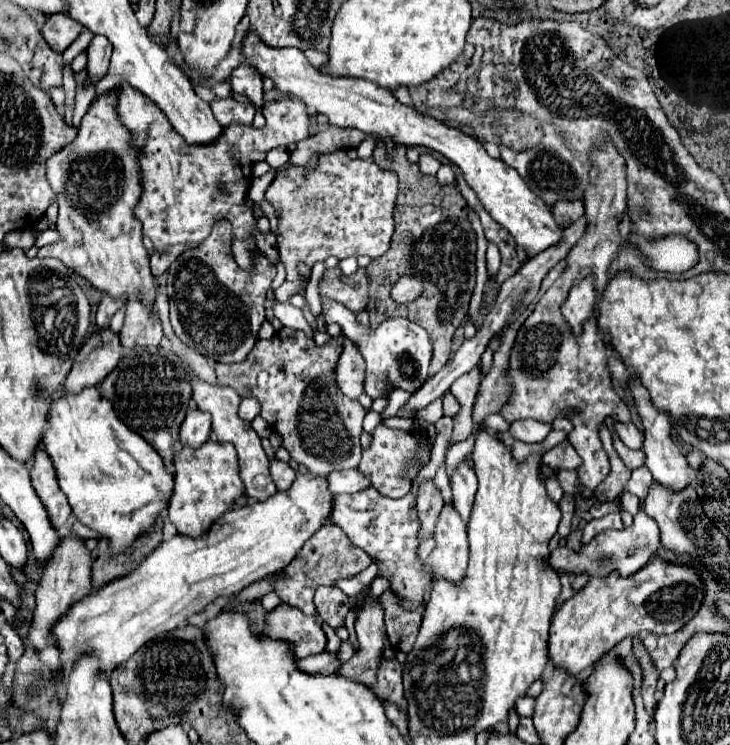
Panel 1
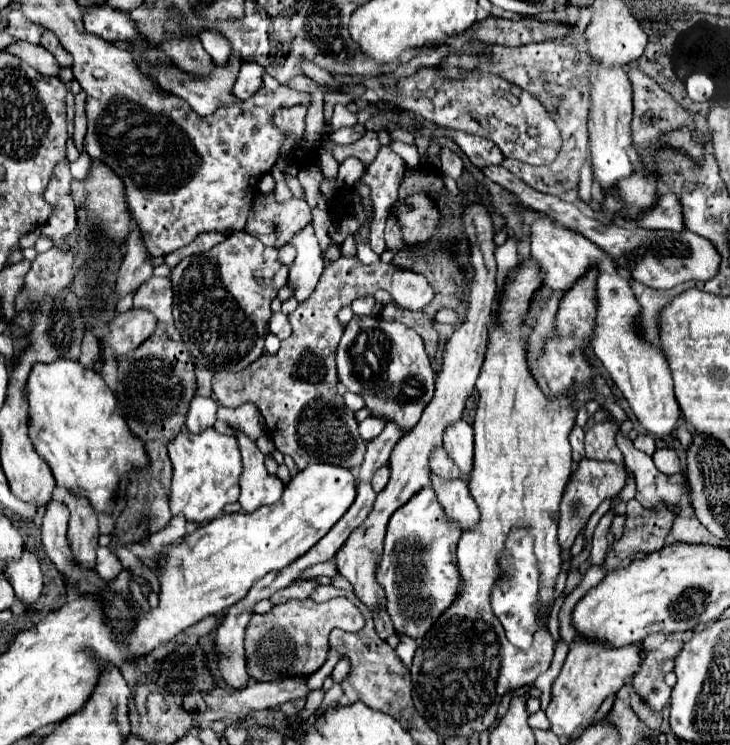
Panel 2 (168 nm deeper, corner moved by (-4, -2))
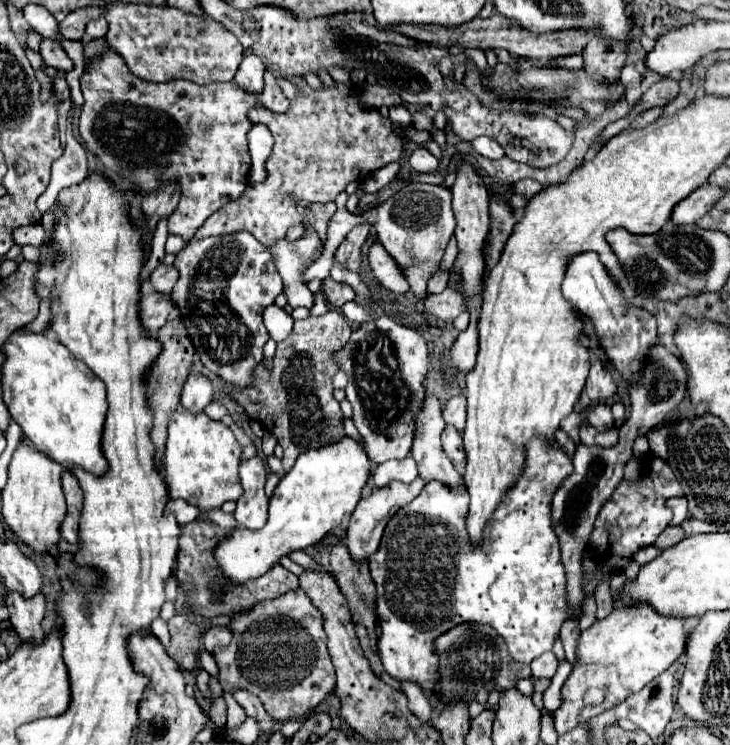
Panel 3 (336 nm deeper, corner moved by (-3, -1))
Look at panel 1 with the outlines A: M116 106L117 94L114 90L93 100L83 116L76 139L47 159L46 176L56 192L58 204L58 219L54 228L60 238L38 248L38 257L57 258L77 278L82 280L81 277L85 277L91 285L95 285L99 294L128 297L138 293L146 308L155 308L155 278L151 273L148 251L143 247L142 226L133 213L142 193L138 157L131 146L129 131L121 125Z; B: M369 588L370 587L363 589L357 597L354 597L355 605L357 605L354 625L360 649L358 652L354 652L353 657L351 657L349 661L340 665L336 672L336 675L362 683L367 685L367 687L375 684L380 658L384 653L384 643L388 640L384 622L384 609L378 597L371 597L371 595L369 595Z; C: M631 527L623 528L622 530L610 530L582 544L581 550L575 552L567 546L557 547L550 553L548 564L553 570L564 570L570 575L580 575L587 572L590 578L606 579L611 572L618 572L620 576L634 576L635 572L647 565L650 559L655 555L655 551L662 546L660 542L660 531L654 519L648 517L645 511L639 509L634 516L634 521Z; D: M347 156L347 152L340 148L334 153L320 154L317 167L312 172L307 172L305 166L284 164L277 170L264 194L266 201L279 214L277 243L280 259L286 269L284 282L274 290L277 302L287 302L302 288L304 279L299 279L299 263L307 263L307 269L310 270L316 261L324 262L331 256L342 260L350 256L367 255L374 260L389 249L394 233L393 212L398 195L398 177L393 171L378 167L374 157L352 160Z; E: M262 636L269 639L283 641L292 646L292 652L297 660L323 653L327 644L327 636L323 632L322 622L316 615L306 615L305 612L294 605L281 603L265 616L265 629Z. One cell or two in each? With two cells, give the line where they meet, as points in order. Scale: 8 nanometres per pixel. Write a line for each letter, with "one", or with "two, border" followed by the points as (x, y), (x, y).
A: one
B: one
C: one
D: one
E: one

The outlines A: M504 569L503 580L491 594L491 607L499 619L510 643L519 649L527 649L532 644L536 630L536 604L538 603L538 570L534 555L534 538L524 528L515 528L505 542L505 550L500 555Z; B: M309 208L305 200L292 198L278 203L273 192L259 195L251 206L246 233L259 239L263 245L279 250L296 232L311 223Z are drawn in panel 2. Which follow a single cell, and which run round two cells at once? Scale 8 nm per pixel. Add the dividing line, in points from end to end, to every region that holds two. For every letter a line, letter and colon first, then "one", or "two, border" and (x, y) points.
A: one
B: one

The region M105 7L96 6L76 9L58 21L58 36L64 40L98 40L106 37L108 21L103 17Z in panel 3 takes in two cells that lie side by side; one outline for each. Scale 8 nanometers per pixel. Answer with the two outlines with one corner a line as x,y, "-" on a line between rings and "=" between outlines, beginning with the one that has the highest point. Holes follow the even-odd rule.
92,6
76,9
73,13
68,13
66,18
58,21
58,36
64,38
64,40
84,41
85,26
87,26
90,21
98,17
103,17
104,11
105,7
=
98,17
85,26
84,36
86,40
98,40
99,38
106,37
109,30
108,21
104,17

